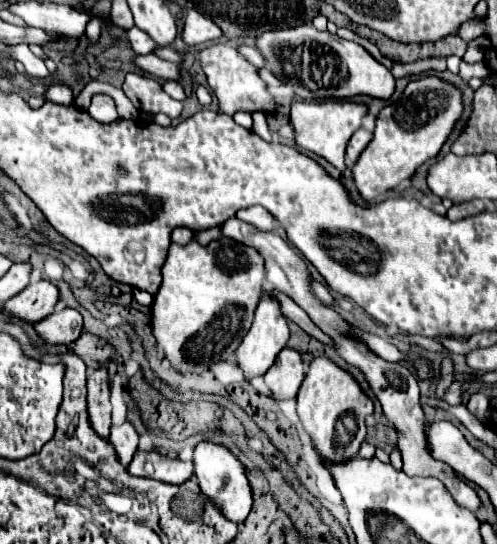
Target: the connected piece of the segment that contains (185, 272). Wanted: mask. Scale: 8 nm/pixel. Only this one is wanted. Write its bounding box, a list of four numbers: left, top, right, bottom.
[151,238,265,372]

